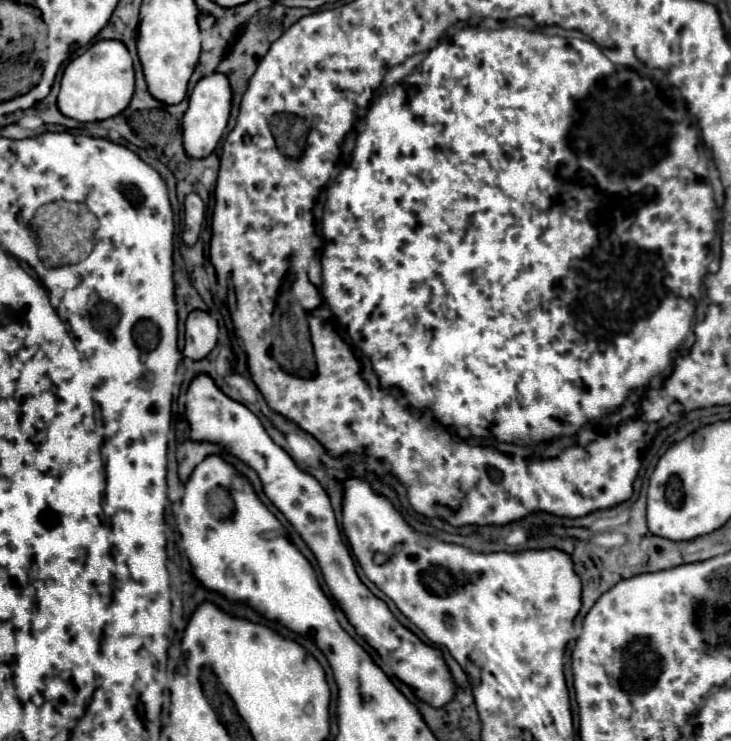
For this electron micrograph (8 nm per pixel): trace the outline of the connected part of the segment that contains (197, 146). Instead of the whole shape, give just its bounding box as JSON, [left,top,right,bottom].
[183,74,231,158]

